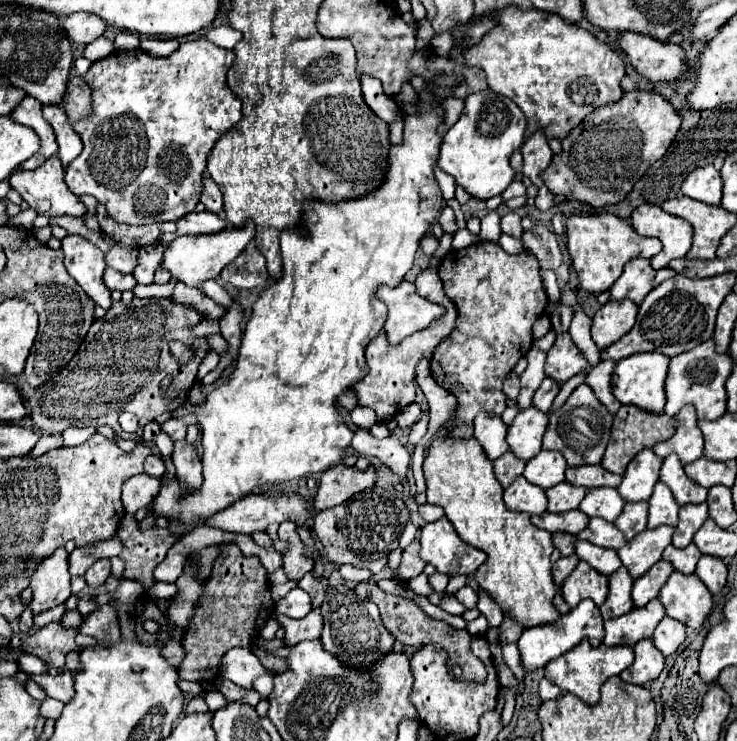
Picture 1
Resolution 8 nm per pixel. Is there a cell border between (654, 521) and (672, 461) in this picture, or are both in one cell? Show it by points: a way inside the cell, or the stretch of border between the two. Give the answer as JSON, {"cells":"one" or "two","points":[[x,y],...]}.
{"cells":"two","points":[[659,480],[662,481],[664,485],[668,486],[668,489],[670,489],[672,495],[674,496],[675,502],[678,503],[679,506]]}

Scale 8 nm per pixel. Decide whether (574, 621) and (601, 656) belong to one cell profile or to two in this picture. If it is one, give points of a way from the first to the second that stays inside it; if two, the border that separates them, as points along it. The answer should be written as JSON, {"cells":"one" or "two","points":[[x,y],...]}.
{"cells":"two","points":[[545,670],[546,665],[552,659],[564,655],[566,651],[576,647],[583,640],[587,640],[595,648],[603,644]]}

